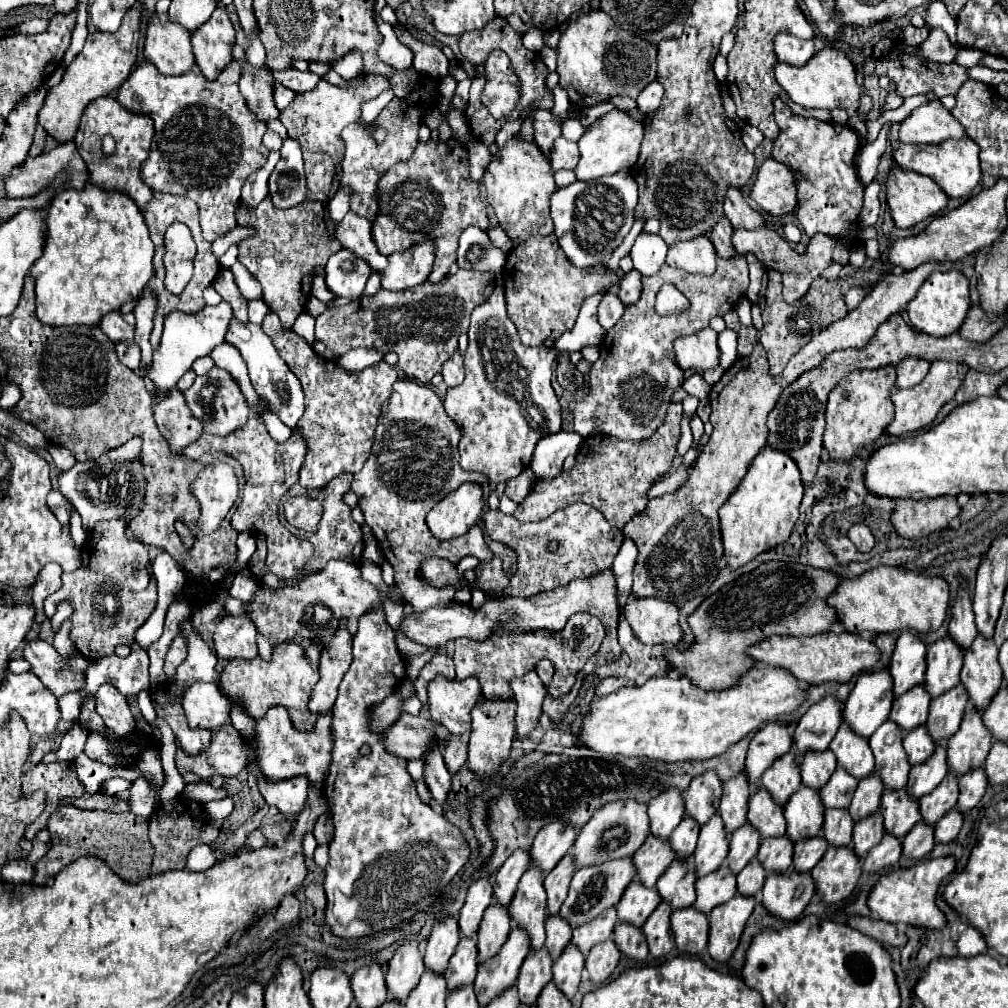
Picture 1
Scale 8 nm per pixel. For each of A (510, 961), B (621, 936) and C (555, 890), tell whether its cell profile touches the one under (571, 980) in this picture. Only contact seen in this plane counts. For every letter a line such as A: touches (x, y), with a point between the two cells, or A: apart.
A: apart
B: apart
C: apart

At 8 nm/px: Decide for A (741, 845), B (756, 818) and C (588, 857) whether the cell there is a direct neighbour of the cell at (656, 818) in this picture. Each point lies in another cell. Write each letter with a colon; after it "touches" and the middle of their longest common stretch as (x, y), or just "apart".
A: apart
B: apart
C: touches (649, 818)

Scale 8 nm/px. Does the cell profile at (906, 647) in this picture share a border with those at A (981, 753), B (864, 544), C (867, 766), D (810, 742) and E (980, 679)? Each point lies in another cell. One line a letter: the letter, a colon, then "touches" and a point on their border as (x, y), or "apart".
A: apart
B: apart
C: apart
D: apart
E: apart

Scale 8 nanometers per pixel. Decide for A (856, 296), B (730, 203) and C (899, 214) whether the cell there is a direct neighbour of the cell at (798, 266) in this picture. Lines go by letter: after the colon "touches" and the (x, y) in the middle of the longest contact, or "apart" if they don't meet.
A: apart
B: touches (750, 229)
C: apart

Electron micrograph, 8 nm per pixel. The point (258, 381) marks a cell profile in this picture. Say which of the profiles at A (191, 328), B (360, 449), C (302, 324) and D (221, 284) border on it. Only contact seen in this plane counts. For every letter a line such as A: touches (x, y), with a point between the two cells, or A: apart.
A: touches (227, 330)
B: touches (290, 369)
C: apart
D: touches (240, 320)

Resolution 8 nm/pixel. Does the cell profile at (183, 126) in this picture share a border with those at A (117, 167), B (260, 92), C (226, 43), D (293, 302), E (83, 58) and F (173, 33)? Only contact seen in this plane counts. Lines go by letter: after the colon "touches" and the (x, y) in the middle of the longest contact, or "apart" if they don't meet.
A: touches (131, 111)
B: touches (245, 101)
C: touches (217, 75)
D: touches (235, 215)
E: touches (125, 79)
F: touches (164, 74)

